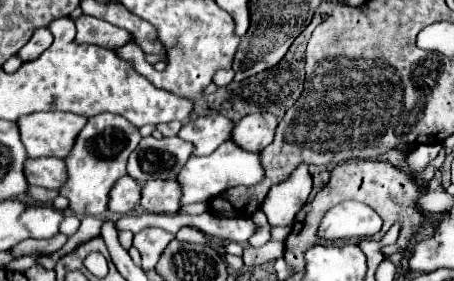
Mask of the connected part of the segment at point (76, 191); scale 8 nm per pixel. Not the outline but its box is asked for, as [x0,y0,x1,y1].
[60,113,140,215]

